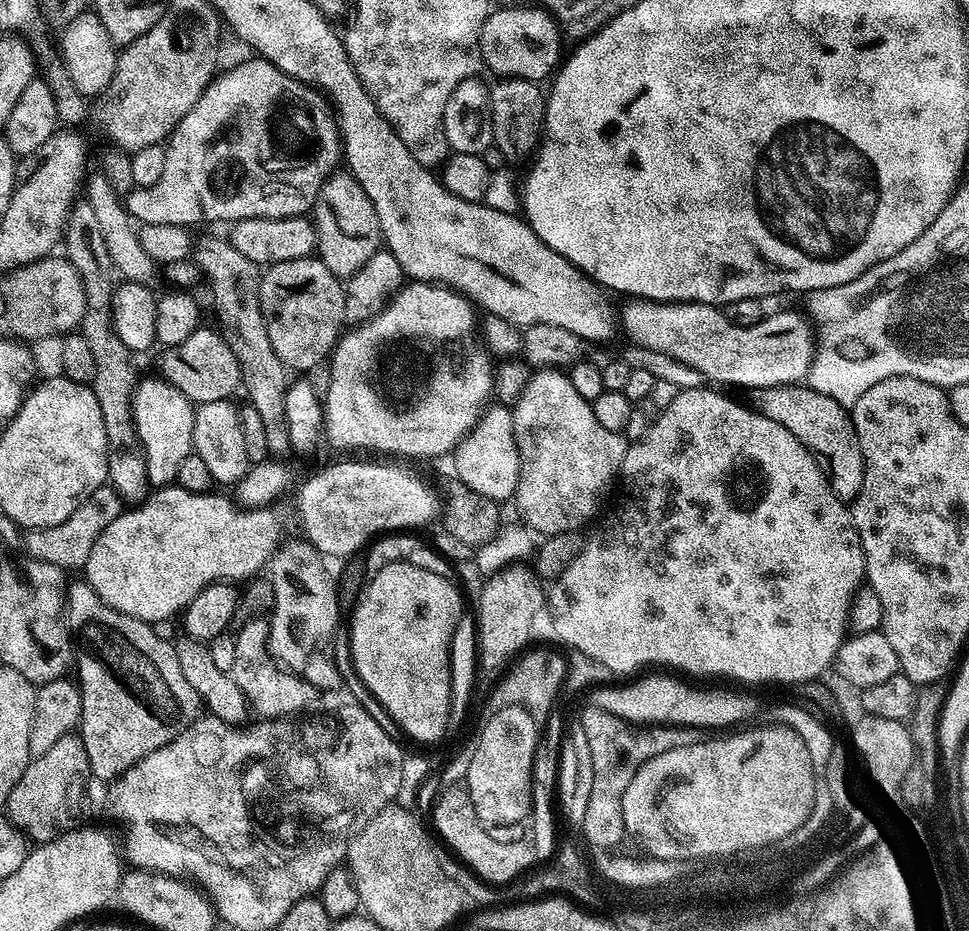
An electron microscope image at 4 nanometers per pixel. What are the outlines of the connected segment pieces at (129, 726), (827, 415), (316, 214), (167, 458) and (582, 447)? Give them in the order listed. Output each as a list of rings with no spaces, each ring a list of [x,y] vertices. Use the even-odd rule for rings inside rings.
[[[69,583],[64,597],[64,619],[75,641],[74,672],[77,672],[75,675],[82,698],[78,735],[82,746],[86,746],[86,758],[90,762],[92,776],[111,782],[130,766],[146,758],[146,754],[178,738],[178,734],[200,719],[202,703],[182,674],[175,643],[162,642],[162,638],[154,634],[151,624],[106,606],[88,583],[79,583]]]
[[[807,386],[762,388],[755,396],[755,407],[763,416],[786,426],[786,430],[815,455],[833,494],[842,501],[851,502],[862,486],[864,459],[852,429],[851,415],[845,408],[834,402],[834,398],[826,398],[826,394],[818,394]]]
[[[337,170],[324,179],[310,212],[316,225],[318,258],[337,278],[352,276],[375,252],[381,251],[382,237],[374,202],[347,170]]]
[[[153,374],[139,381],[132,395],[132,418],[136,427],[140,449],[144,454],[146,474],[153,489],[167,488],[178,474],[178,466],[192,451],[194,414],[196,409],[191,400],[170,382]]]
[[[541,367],[533,371],[510,411],[514,442],[520,459],[514,505],[525,520],[523,523],[533,533],[540,532],[544,536],[583,529],[583,524],[599,510],[612,479],[617,479],[620,463],[624,460],[625,437],[598,426],[598,418],[594,418],[590,401],[574,390],[567,371],[559,367]]]

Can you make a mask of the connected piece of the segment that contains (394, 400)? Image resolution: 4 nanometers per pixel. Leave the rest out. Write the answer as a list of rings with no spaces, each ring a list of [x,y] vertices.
[[[408,282],[400,291],[388,301],[380,312],[361,324],[349,327],[336,342],[332,355],[327,361],[328,389],[323,389],[322,403],[324,406],[324,435],[332,448],[337,448],[337,453],[352,454],[355,448],[361,448],[364,454],[379,454],[384,458],[400,458],[396,456],[409,456],[412,460],[432,460],[435,456],[447,457],[455,449],[460,440],[468,433],[480,419],[482,413],[489,407],[493,399],[493,373],[494,356],[486,347],[481,333],[478,331],[477,309],[467,296],[459,293],[454,288],[449,288],[439,282]]]

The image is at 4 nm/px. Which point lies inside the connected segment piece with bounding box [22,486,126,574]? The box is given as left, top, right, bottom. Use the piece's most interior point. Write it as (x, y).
(68, 545)

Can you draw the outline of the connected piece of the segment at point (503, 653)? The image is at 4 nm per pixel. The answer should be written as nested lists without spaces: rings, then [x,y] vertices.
[[[509,566],[503,568],[501,572],[491,573],[485,579],[488,581],[480,592],[480,601],[476,604],[476,612],[474,611],[476,655],[479,667],[483,671],[485,668],[486,671],[492,672],[495,668],[502,667],[504,663],[507,665],[525,647],[523,644],[527,642],[528,635],[532,632],[532,619],[536,616],[536,607],[539,604],[541,607],[542,604],[542,588],[540,592],[541,585],[537,577],[527,567],[525,568]]]

